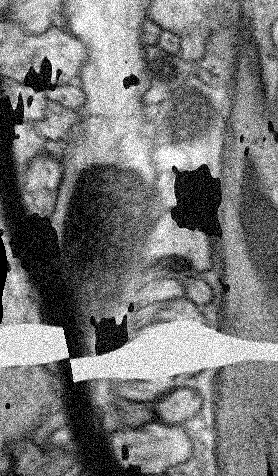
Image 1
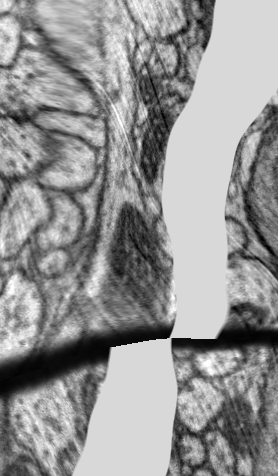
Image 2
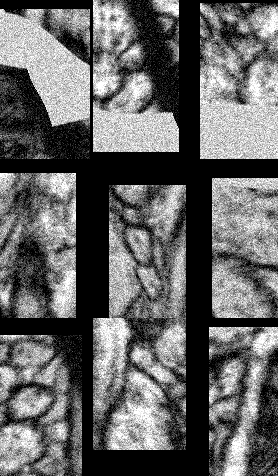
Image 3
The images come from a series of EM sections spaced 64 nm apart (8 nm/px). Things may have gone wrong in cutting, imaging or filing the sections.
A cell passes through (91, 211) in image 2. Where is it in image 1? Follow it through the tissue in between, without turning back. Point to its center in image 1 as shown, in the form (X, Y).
(54, 150)

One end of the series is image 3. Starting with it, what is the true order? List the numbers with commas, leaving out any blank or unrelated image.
3, 1, 2

